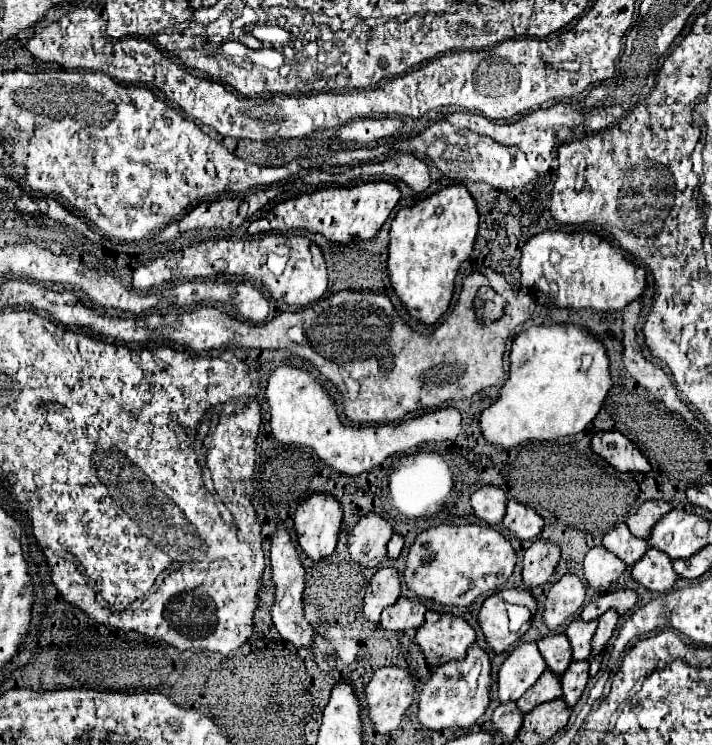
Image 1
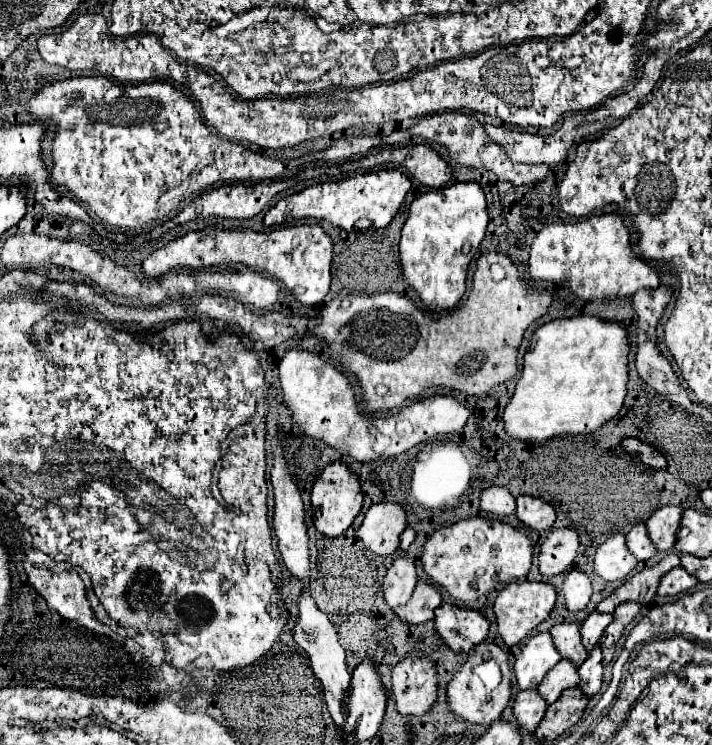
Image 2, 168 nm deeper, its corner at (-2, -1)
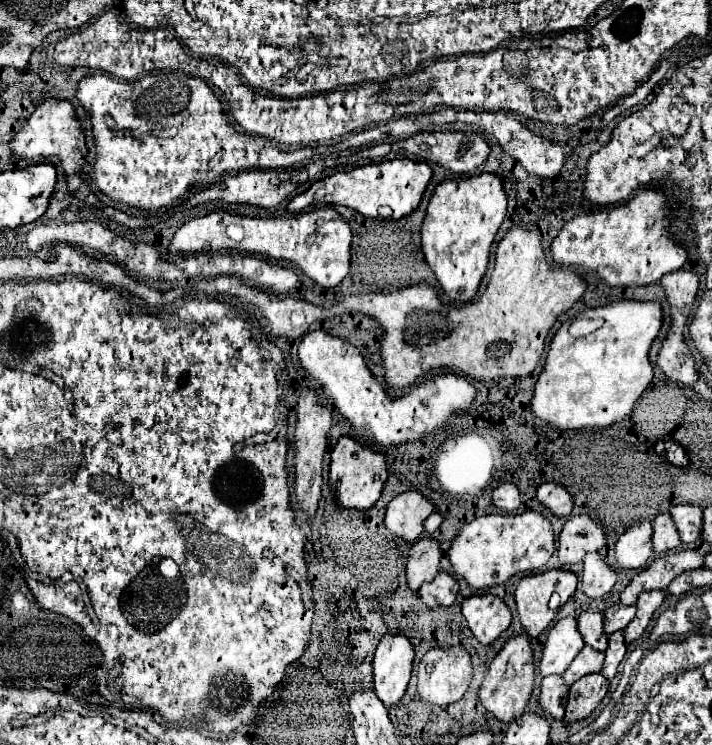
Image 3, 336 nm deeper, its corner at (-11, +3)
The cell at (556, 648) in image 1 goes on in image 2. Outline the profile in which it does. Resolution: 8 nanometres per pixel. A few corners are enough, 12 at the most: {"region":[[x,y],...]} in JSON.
{"region":[[580,623],[550,629],[562,657],[582,665],[588,651],[582,645]]}

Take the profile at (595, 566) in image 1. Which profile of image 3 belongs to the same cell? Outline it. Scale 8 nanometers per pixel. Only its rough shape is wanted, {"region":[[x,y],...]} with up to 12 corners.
{"region":[[651,521],[627,529],[615,543],[625,569],[645,567],[653,557]]}

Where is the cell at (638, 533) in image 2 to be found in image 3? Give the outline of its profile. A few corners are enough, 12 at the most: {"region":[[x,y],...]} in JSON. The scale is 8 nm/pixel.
{"region":[[669,513],[653,519],[653,551],[665,553],[681,545]]}

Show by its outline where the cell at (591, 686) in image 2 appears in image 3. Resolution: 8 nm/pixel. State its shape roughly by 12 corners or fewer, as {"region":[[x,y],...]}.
{"region":[[623,631],[609,635],[601,669],[603,677],[615,677],[627,647]]}

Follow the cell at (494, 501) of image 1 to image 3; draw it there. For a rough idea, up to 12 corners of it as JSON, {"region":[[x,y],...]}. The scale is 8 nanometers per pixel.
{"region":[[503,483],[493,491],[493,503],[503,511],[517,511],[519,489]]}

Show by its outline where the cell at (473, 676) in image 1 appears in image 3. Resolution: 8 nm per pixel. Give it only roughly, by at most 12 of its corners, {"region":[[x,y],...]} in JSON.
{"region":[[515,635],[491,661],[479,703],[515,721],[533,691],[533,651]]}

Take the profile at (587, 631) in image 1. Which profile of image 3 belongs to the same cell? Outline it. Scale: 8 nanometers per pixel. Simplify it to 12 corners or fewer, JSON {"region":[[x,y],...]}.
{"region":[[617,603],[605,611],[605,635],[621,631],[635,607]]}

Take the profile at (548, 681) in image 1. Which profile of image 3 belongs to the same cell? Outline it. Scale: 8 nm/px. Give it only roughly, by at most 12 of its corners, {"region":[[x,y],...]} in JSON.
{"region":[[585,645],[567,671],[565,685],[601,671],[603,653]]}

